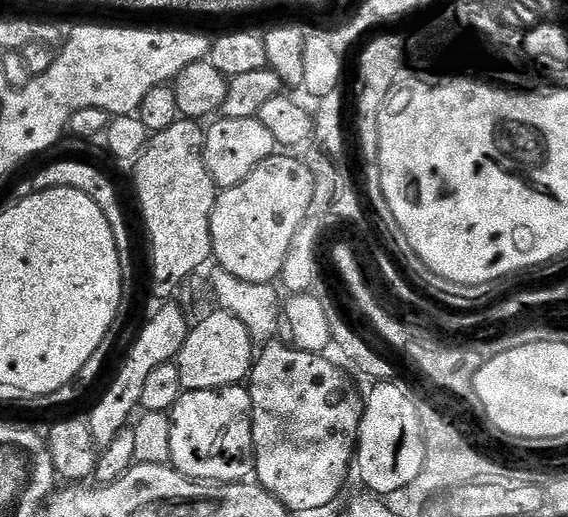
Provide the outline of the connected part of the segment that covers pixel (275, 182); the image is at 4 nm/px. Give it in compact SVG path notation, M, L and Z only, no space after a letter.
M275 153L260 161L240 185L225 188L219 194L210 228L212 229L213 258L218 259L217 266L221 270L232 273L232 277L240 277L240 281L253 283L274 283L284 269L284 257L288 257L288 249L292 249L292 237L307 219L311 218L312 208L316 200L313 193L313 177L308 165L301 158L293 159L290 153Z

